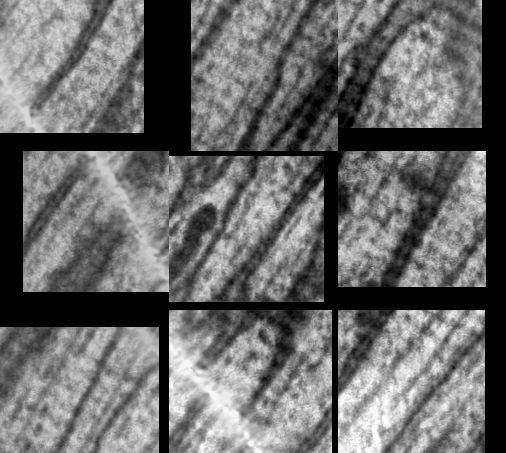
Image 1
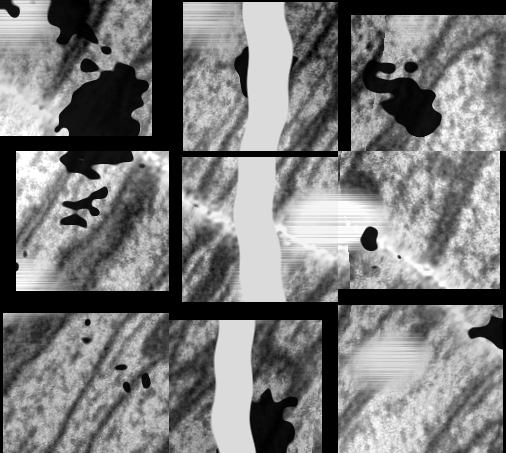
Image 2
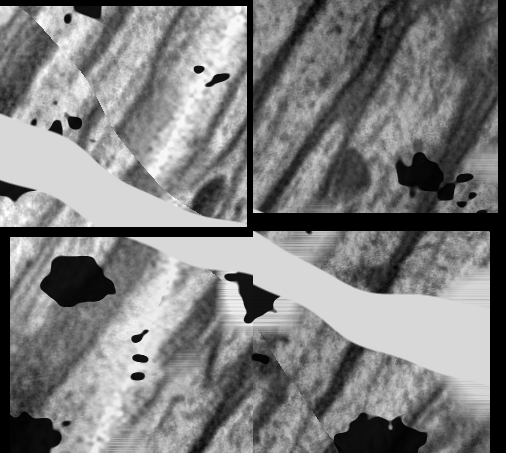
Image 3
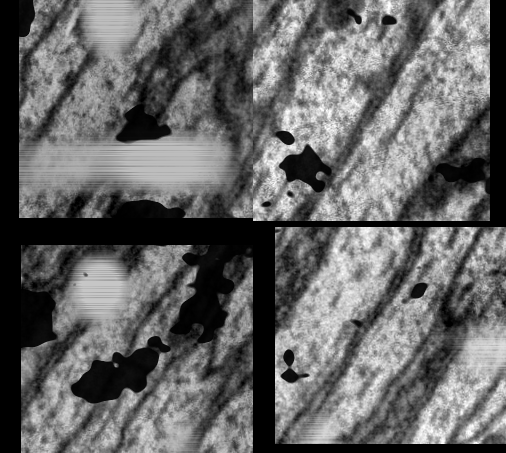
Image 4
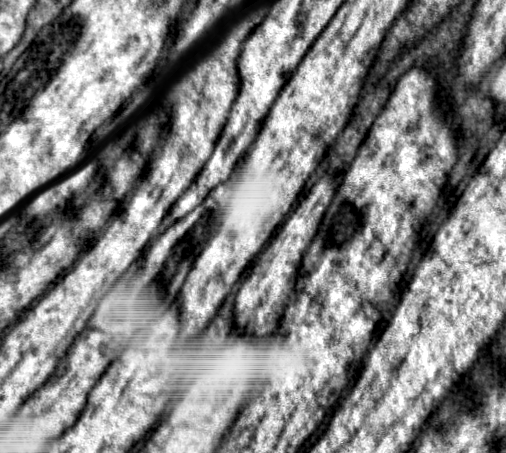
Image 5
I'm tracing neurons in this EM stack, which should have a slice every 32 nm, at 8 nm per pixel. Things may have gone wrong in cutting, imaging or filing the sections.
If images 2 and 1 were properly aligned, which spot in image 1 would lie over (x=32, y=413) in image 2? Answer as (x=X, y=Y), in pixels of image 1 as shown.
(x=39, y=412)

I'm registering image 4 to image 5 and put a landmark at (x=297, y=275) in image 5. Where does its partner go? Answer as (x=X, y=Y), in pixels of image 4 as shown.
(x=293, y=57)

